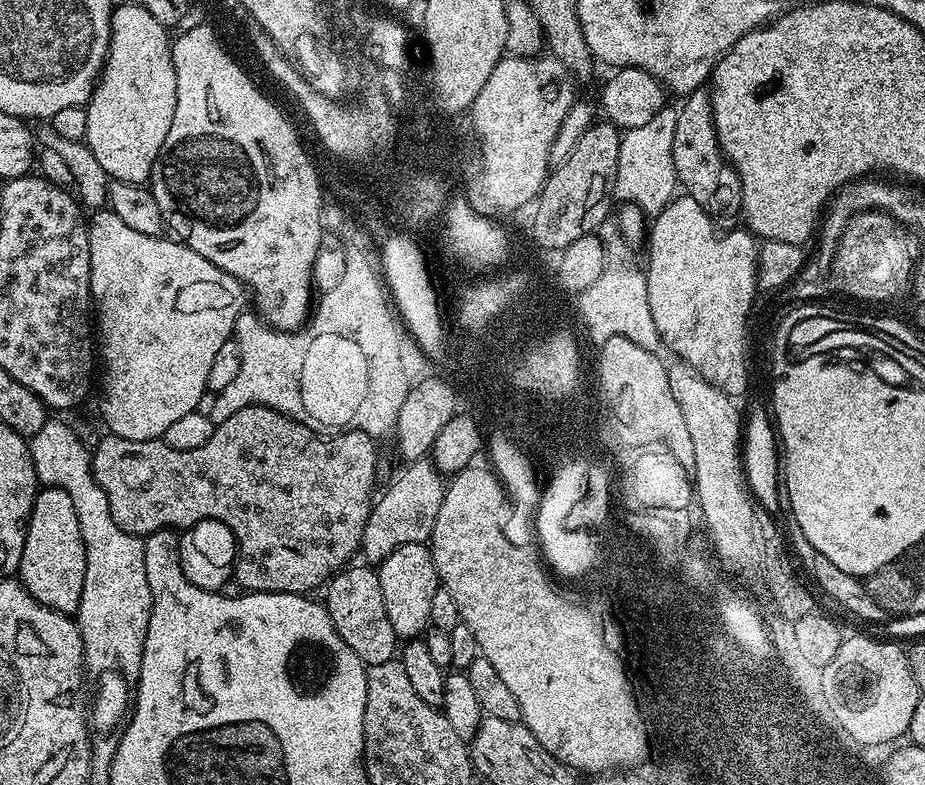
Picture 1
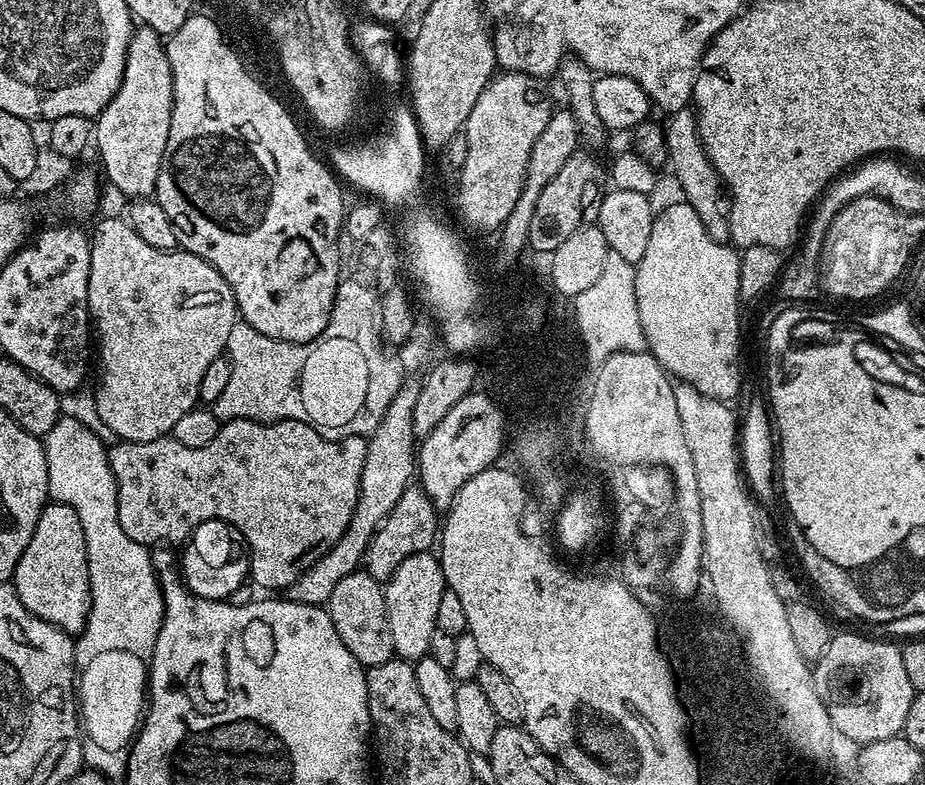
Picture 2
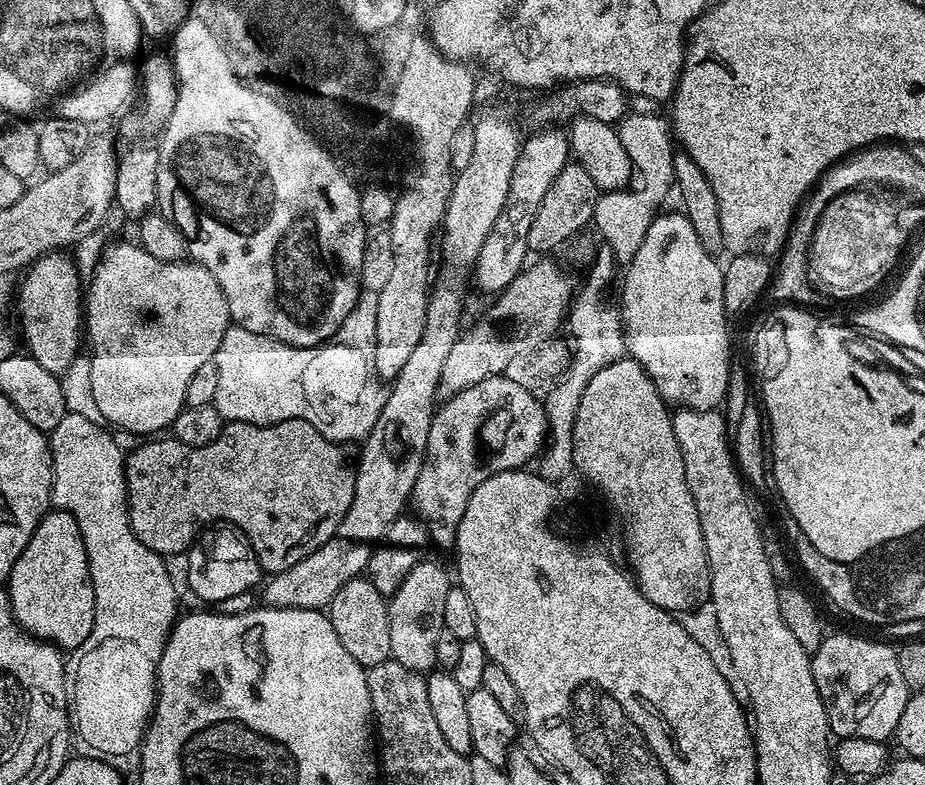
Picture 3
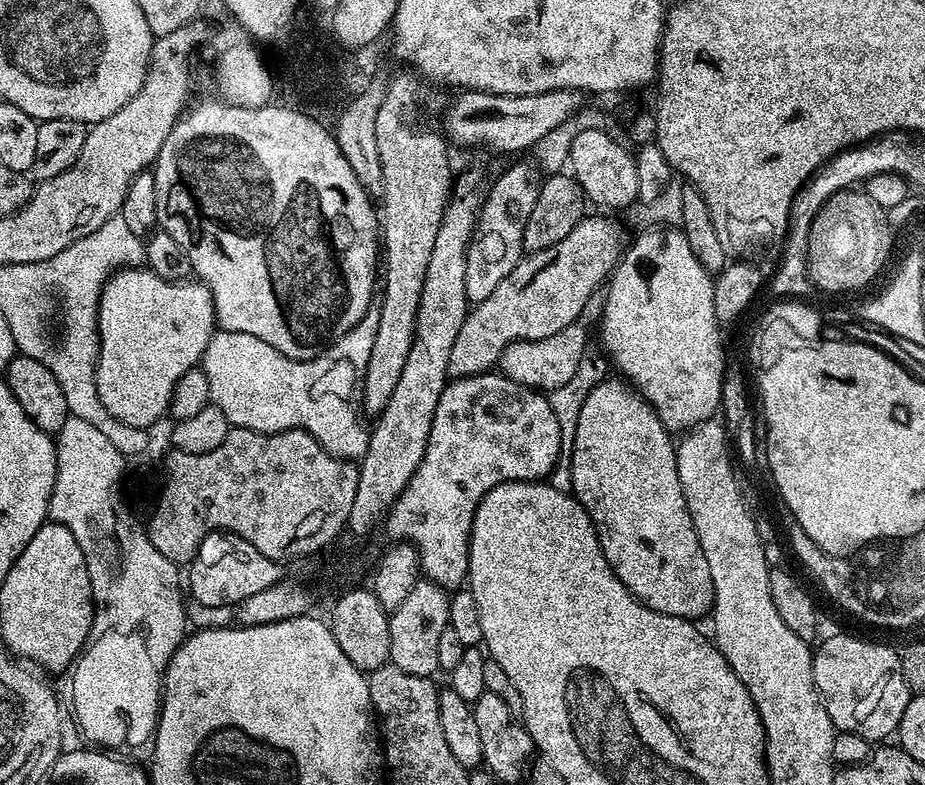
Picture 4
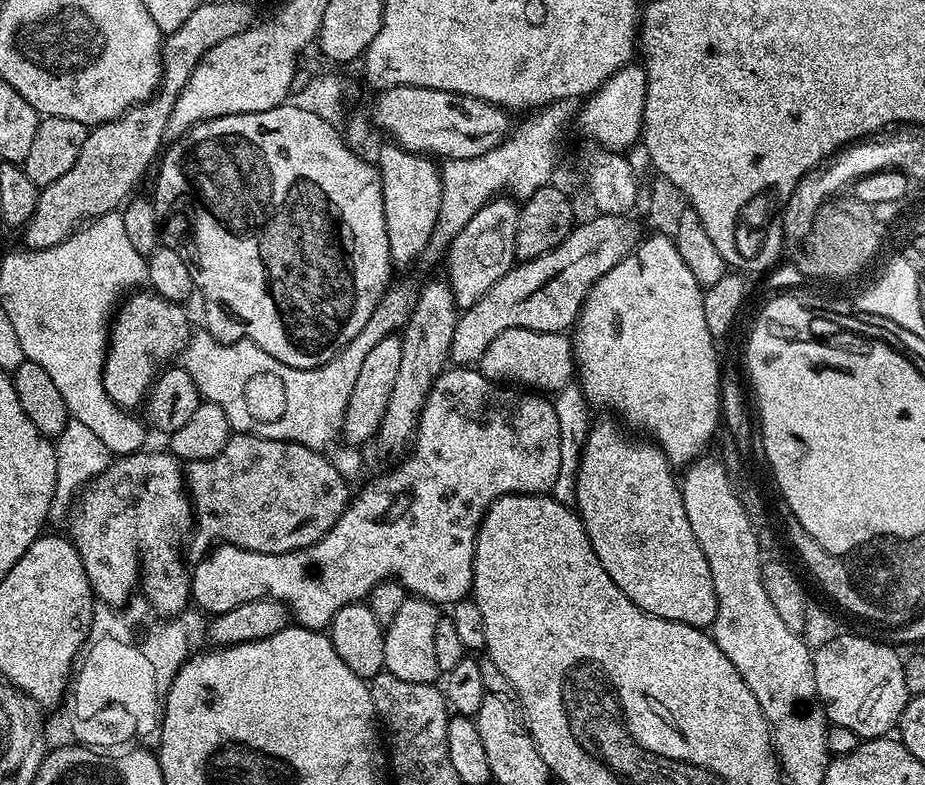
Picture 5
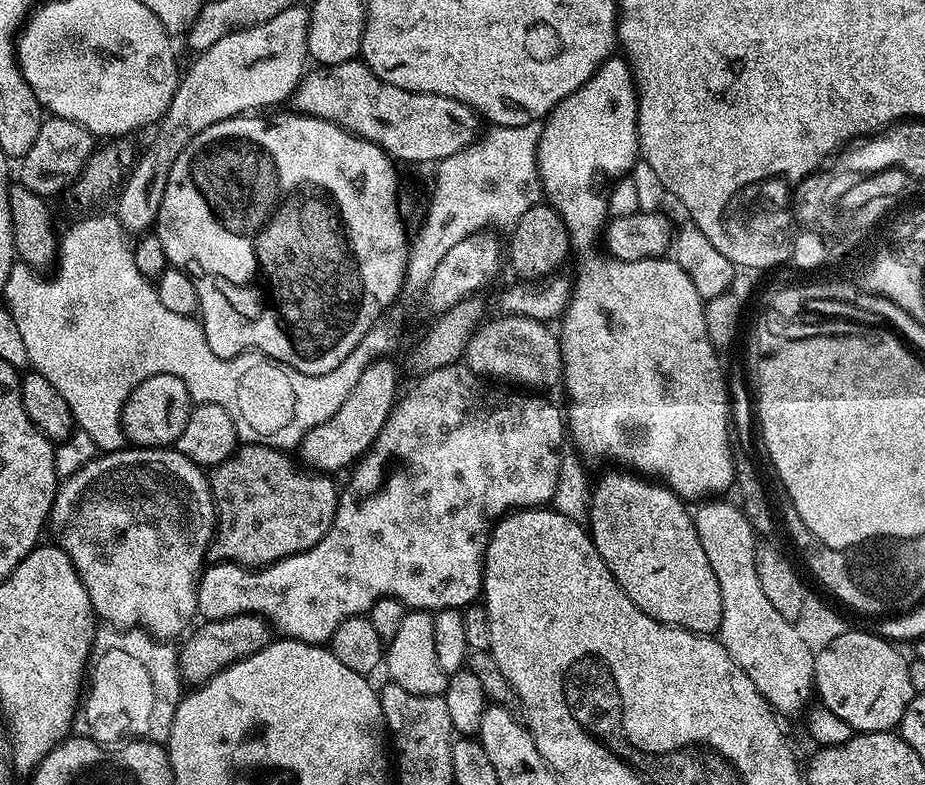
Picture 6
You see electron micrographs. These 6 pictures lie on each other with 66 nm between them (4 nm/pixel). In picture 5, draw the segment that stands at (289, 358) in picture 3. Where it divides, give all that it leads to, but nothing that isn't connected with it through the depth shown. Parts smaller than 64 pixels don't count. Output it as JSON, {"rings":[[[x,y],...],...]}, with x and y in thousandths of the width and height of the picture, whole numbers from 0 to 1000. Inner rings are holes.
{"rings":[[[421,366],[387,431],[379,433],[360,459],[343,469],[309,466],[301,461],[301,456],[292,456],[292,451],[288,451],[288,446],[275,436],[258,433],[242,438],[231,432],[224,420],[209,422],[204,427],[197,450],[197,468],[201,476],[205,476],[205,482],[210,482],[210,489],[224,513],[240,517],[240,522],[244,522],[252,552],[265,550],[271,555],[330,566],[341,576],[352,577],[373,609],[382,609],[394,591],[389,582],[390,572],[371,568],[356,573],[355,569],[363,559],[369,559],[374,517],[383,498],[383,487],[387,487],[387,471],[391,471],[396,451],[400,451],[404,436],[413,436],[413,431],[436,419],[445,399],[445,389],[452,385],[453,378],[453,366]]]}

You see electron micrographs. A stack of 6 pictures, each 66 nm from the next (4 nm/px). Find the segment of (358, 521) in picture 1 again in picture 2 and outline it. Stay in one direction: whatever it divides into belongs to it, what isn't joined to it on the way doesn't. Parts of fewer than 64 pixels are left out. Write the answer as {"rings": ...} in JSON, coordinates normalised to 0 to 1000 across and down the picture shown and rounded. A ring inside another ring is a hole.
{"rings":[[[243,535],[239,539],[236,553],[231,553],[231,559],[224,568],[197,568],[197,563],[186,559],[185,554],[176,555],[170,561],[162,563],[149,563],[146,566],[144,561],[125,563],[117,571],[117,587],[119,589],[119,599],[125,610],[125,628],[128,629],[128,666],[132,670],[132,675],[136,675],[136,685],[145,685],[145,690],[157,696],[195,696],[206,684],[208,678],[214,670],[218,670],[218,665],[227,665],[228,662],[239,662],[244,665],[249,671],[255,674],[259,679],[261,689],[266,694],[266,707],[268,710],[268,727],[270,730],[271,743],[277,743],[281,749],[303,749],[310,752],[320,738],[324,735],[335,721],[339,721],[339,716],[344,716],[344,711],[348,711],[348,706],[352,706],[365,690],[365,685],[370,685],[370,680],[378,670],[378,660],[385,652],[385,641],[387,639],[387,629],[389,628],[389,610],[391,609],[391,594],[396,594],[396,573],[398,572],[398,562],[391,555],[375,555],[369,561],[358,561],[348,553],[344,553],[342,545],[336,545],[331,538],[322,538],[321,535],[295,535],[286,538],[284,535]]]}

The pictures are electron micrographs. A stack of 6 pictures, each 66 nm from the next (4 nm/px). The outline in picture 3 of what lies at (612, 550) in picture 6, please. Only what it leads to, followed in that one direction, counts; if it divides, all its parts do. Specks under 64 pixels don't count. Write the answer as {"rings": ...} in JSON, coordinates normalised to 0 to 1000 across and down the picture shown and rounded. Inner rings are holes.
{"rings":[[[682,456],[666,459],[659,466],[646,471],[646,476],[642,476],[642,482],[638,482],[638,492],[634,492],[634,497],[629,497],[629,512],[625,512],[625,527],[621,532],[621,548],[618,549],[618,589],[624,603],[635,603],[635,606],[644,613],[644,617],[648,617],[653,627],[676,637],[678,650],[675,651],[675,655],[680,664],[681,687],[675,703],[679,710],[680,721],[678,720],[678,722],[685,735],[685,743],[699,764],[707,767],[707,772],[711,772],[723,782],[735,782],[731,780],[748,780],[751,775],[757,775],[760,769],[762,773],[766,768],[770,758],[770,732],[765,720],[763,696],[759,685],[757,647],[750,645],[750,629],[742,614],[742,594],[737,589],[737,573],[733,558],[729,553],[726,532],[728,526],[724,524],[723,516],[719,515],[717,507],[711,502],[711,497],[702,482],[698,470],[689,459]]]}

